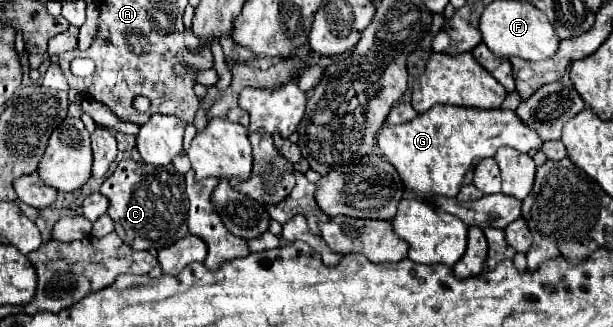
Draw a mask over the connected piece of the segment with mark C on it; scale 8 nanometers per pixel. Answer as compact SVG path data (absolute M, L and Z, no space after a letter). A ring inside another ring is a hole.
M121 160L115 172L99 190L109 200L107 214L115 222L115 232L133 250L167 248L187 236L187 194L185 176L173 166L151 166L135 160Z

